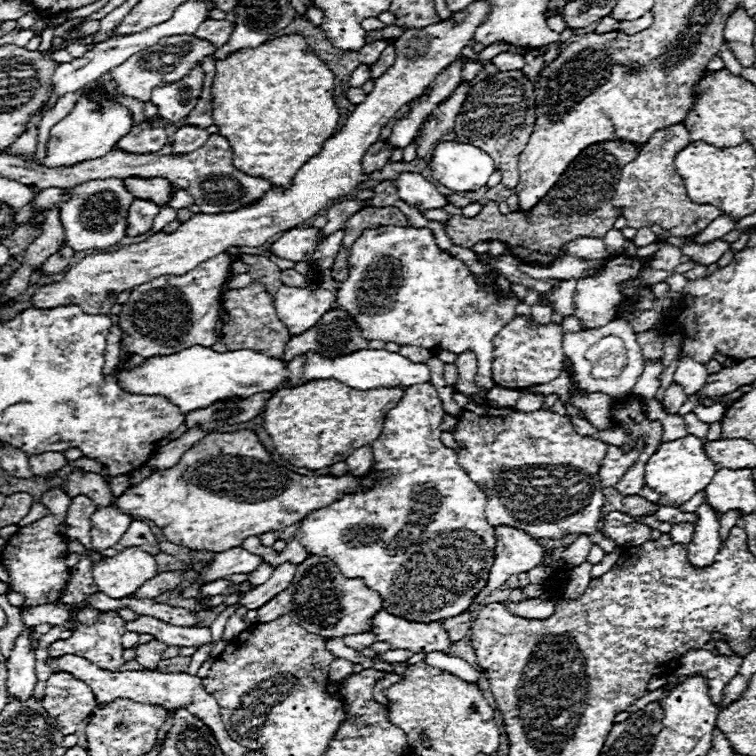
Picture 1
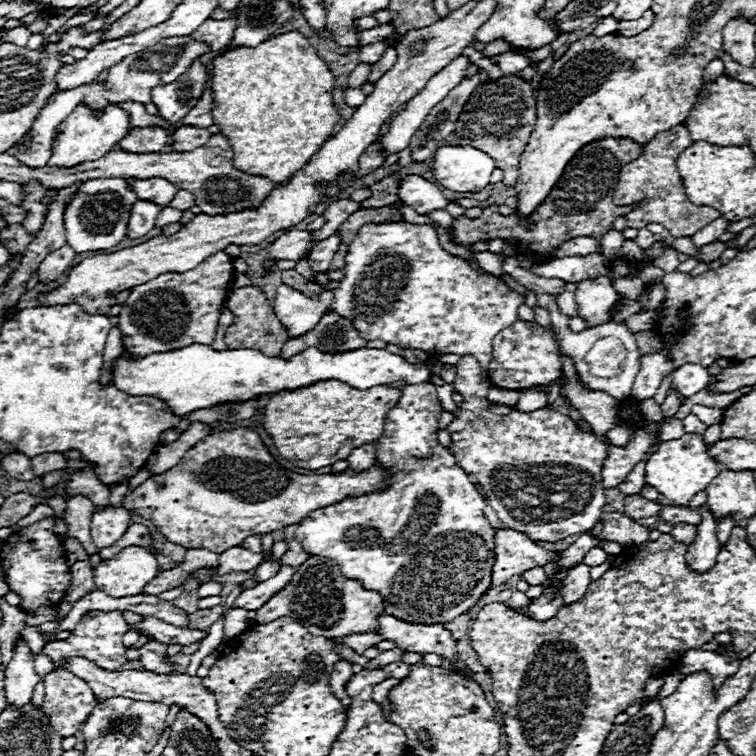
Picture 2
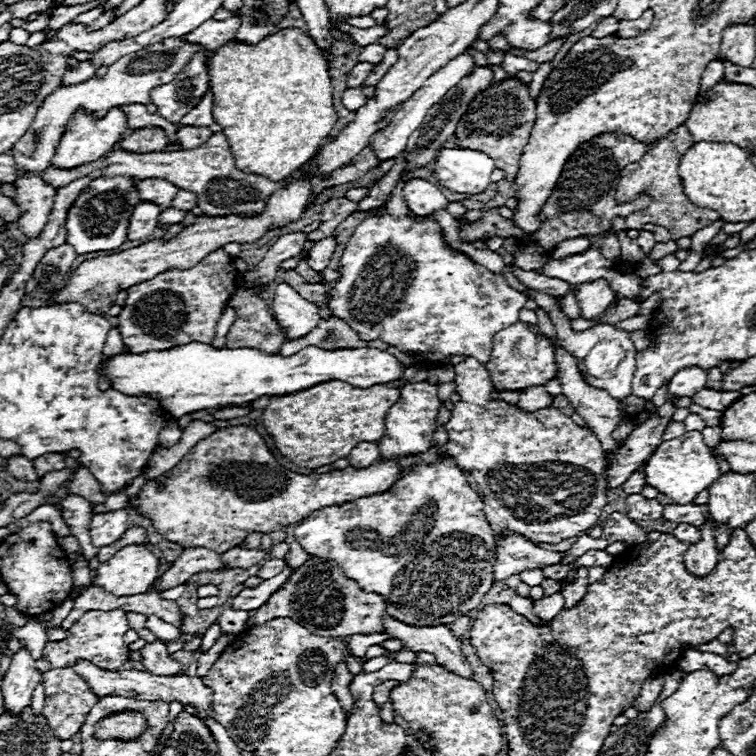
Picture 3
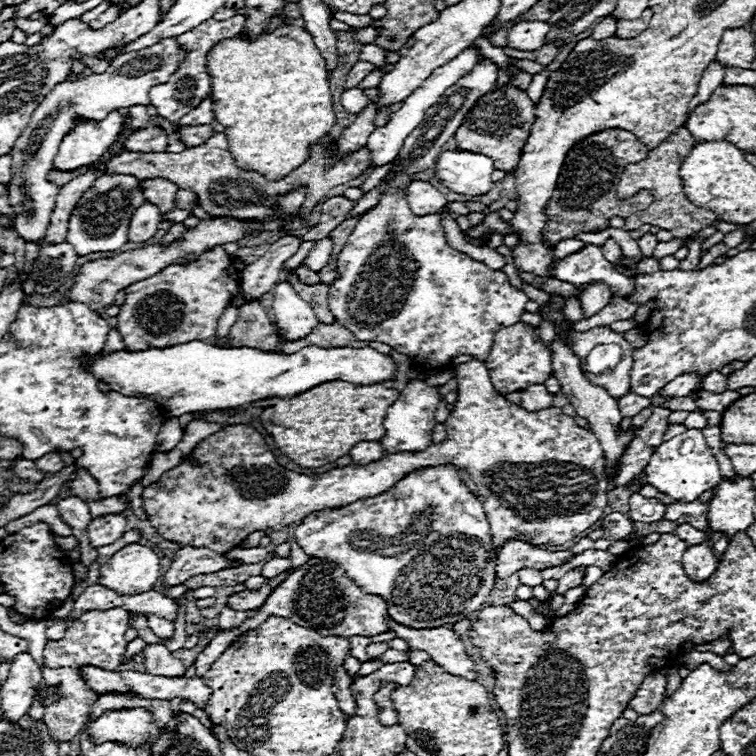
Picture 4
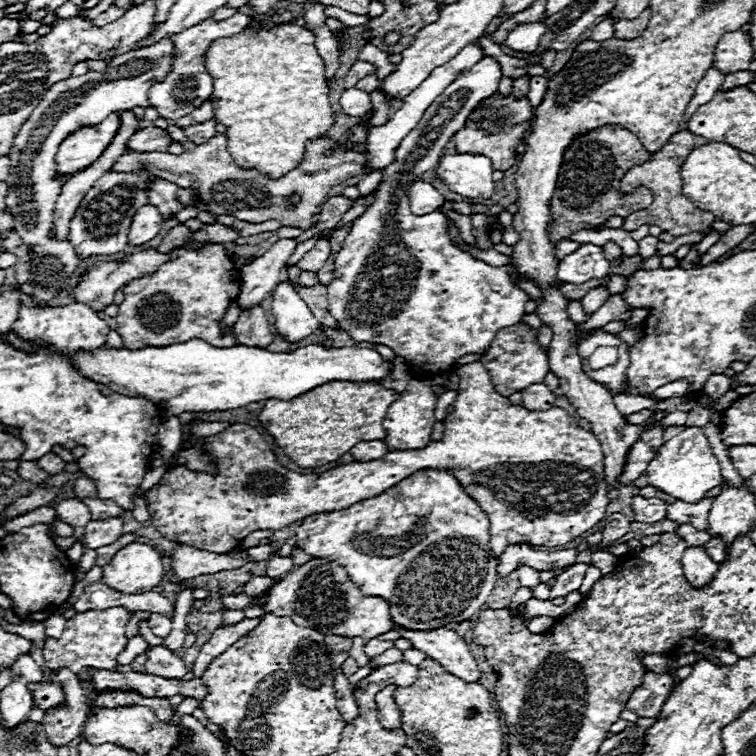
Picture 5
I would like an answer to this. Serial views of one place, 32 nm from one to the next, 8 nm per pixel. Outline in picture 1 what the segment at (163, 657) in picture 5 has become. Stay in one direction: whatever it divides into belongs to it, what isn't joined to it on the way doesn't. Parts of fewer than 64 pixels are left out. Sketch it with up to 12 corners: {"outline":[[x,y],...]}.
{"outline":[[158,640],[136,646],[142,666],[158,666],[166,644]]}

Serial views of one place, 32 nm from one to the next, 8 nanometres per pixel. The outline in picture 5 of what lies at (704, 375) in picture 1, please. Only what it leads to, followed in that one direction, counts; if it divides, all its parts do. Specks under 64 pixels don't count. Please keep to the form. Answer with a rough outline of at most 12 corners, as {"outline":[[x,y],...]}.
{"outline":[[678,380],[654,390],[652,400],[686,396],[688,382]]}

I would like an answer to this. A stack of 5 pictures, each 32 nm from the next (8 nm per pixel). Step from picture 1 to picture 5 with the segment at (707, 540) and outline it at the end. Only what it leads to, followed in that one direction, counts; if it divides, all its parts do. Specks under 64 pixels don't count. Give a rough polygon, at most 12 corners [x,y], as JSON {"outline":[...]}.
{"outline":[[700,546],[686,548],[684,576],[696,588],[710,584],[718,564]]}

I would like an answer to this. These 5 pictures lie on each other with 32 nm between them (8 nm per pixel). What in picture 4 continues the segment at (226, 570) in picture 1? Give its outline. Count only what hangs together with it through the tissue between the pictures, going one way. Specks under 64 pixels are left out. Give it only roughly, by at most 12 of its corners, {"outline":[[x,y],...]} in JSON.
{"outline":[[264,546],[234,548],[226,558],[242,564],[254,564],[270,558],[270,548]]}

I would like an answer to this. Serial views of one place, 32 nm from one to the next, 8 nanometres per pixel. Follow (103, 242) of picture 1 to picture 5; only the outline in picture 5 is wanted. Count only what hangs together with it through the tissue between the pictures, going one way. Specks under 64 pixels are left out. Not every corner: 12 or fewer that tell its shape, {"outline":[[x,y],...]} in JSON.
{"outline":[[108,172],[70,222],[78,258],[126,248],[150,172]]}

